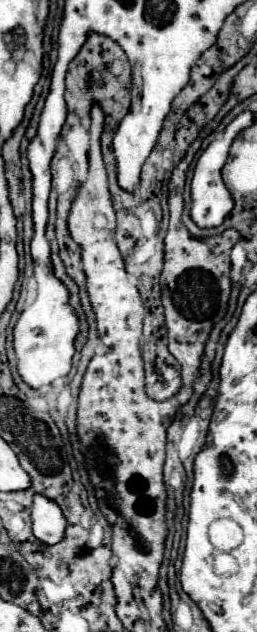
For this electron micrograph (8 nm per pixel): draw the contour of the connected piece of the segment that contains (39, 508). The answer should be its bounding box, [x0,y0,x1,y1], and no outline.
[32,495,66,545]

